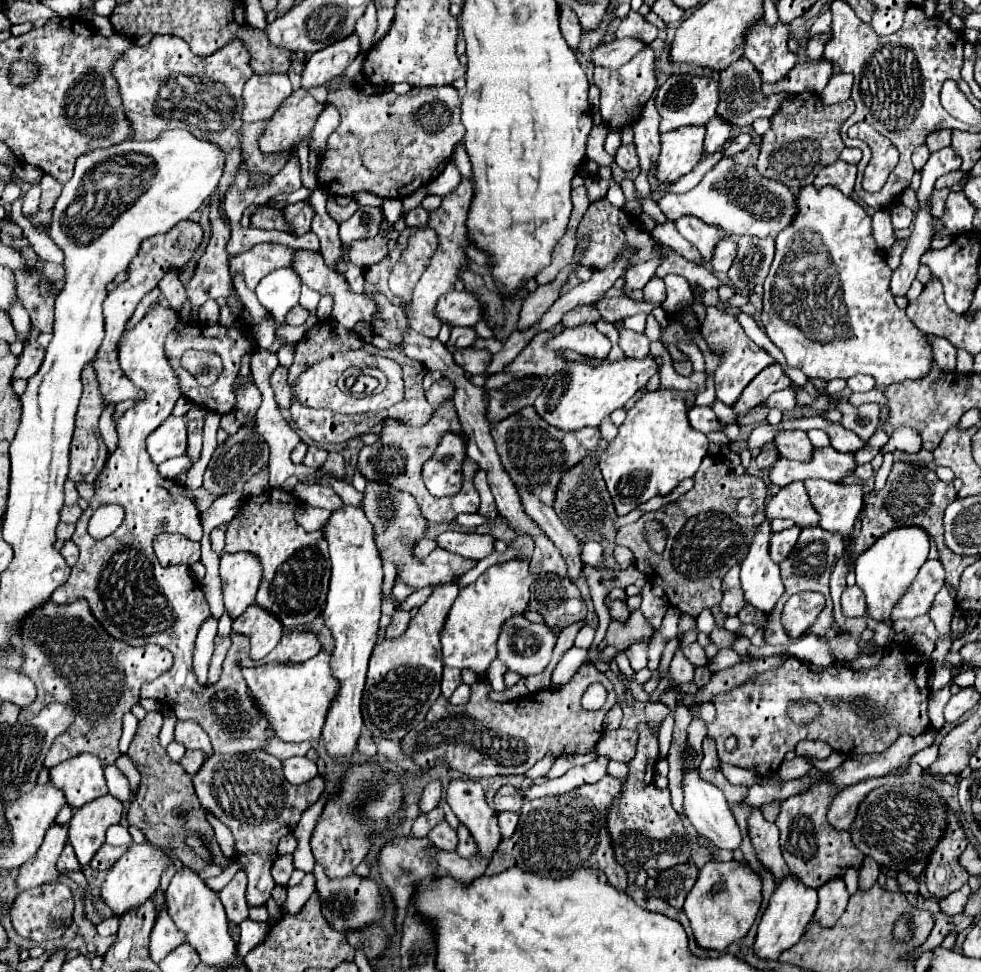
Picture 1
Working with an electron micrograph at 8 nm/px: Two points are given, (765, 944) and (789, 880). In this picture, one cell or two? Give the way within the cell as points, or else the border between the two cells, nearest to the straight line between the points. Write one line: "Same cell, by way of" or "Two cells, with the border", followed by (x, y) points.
Same cell, by way of (788, 914)

